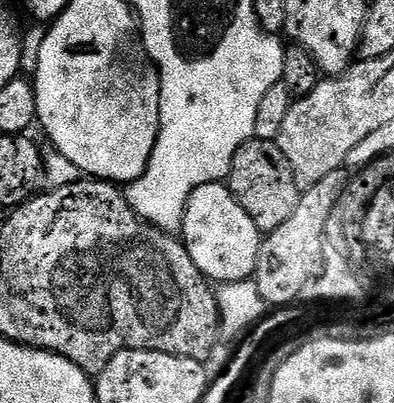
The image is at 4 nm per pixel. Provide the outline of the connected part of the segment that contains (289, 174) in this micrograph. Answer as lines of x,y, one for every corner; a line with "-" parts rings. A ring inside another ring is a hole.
247,140
232,155
226,183
242,210
254,218
254,226
258,226
262,234
278,230
278,226
282,226
282,222
294,214
296,203
302,195
292,167
286,162
286,154
282,154
279,144
270,140

